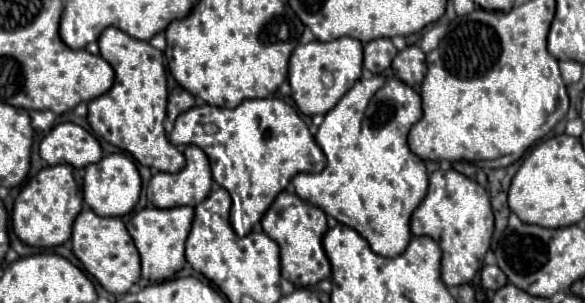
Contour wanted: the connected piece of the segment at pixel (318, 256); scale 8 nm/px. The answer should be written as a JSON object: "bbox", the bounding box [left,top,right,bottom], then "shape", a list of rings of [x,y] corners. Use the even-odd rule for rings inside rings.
{"bbox":[261,191,331,287],"shape":[[[287,191],[279,193],[265,217],[261,219],[263,231],[279,245],[281,249],[281,275],[291,281],[293,285],[309,287],[317,285],[321,279],[331,277],[331,265],[323,249],[323,235],[327,231],[327,215],[307,203],[301,201],[297,195],[291,195]]]}

